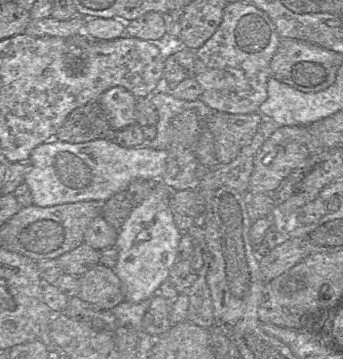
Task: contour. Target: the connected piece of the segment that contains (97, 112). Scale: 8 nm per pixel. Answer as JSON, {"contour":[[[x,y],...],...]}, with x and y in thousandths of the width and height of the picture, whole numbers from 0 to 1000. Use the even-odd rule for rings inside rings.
{"contour":[[[277,279],[213,306],[157,384],[210,401],[286,387],[335,393],[338,368],[289,279]]]}

